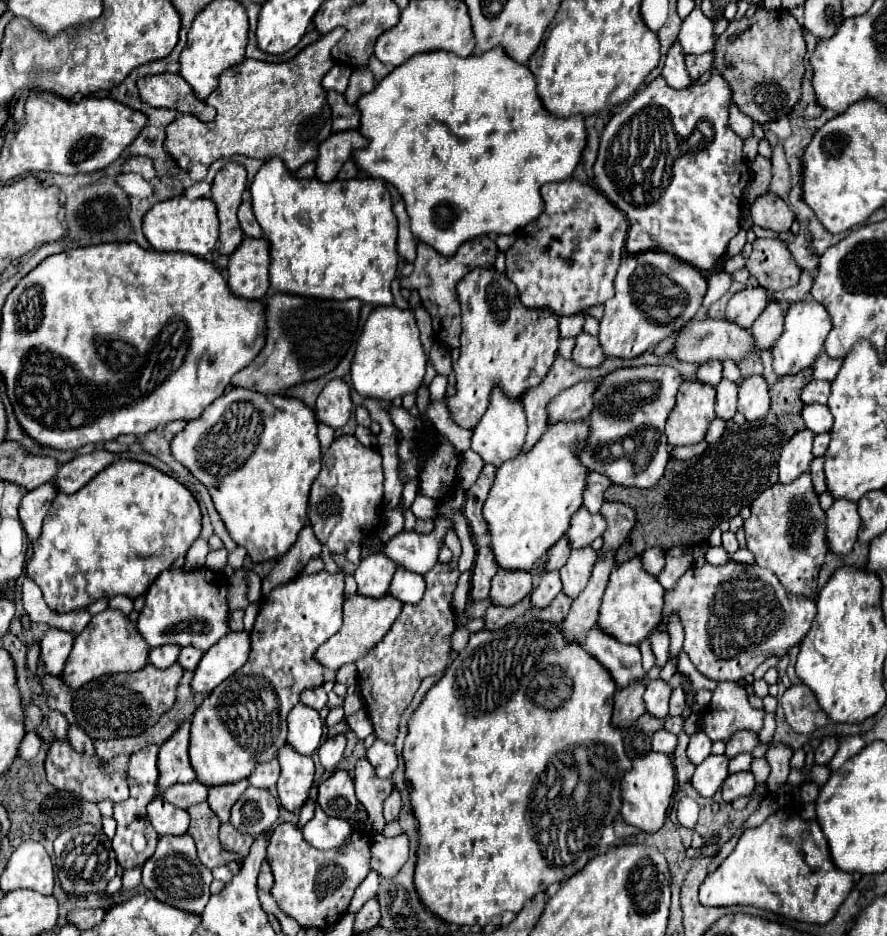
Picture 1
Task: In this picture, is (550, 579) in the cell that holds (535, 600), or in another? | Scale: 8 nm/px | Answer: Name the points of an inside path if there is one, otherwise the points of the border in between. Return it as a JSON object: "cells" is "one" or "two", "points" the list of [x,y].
{"cells":"one","points":[[544,584]]}

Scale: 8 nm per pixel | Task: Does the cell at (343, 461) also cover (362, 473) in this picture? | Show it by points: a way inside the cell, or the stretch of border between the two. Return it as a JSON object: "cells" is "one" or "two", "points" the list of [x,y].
{"cells":"one","points":[[342,478],[355,477]]}

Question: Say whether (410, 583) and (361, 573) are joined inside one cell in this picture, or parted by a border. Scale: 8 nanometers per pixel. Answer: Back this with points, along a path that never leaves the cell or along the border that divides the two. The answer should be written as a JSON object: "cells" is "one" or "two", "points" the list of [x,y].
{"cells":"two","points":[[388,595],[388,590],[390,584],[392,583],[392,578],[396,573],[397,567]]}

